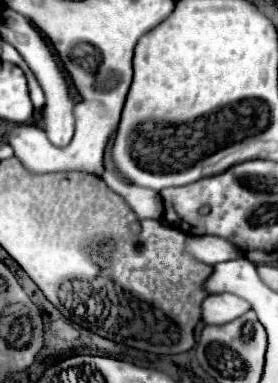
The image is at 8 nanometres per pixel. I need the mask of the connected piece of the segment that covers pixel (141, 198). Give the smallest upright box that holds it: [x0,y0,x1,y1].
[103,167,163,219]

